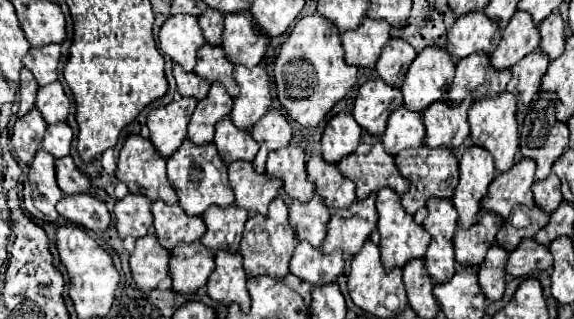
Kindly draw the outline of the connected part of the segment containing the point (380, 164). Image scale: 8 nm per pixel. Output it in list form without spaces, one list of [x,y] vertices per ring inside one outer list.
[[[363,133],[359,149],[353,155],[345,157],[337,169],[355,183],[357,199],[369,197],[383,187],[389,187],[399,195],[407,193],[409,189],[407,179],[399,175],[393,157],[385,153],[381,139],[367,137],[367,133]]]

